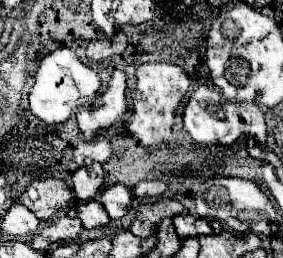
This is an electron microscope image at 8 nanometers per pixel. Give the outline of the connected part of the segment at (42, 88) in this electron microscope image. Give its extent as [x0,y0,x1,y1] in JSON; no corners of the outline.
[28,47,100,125]

